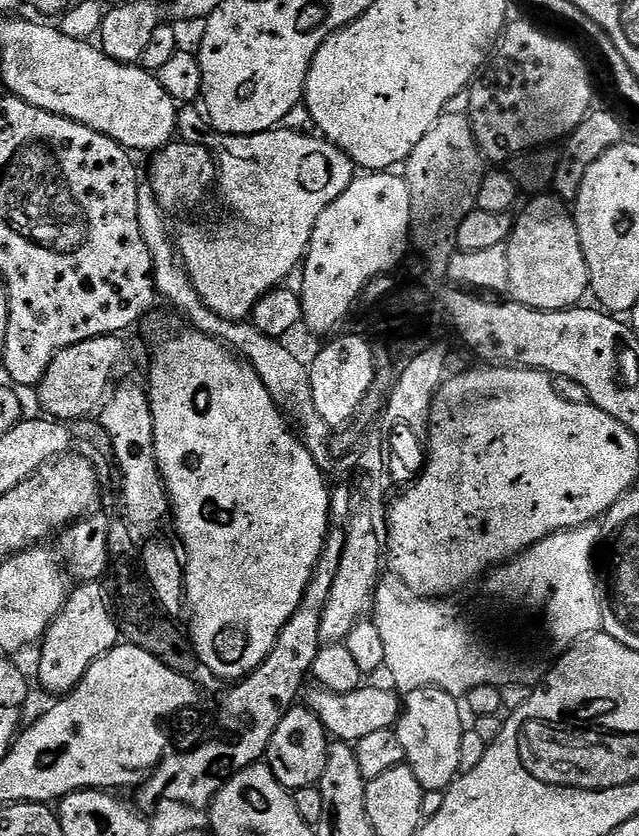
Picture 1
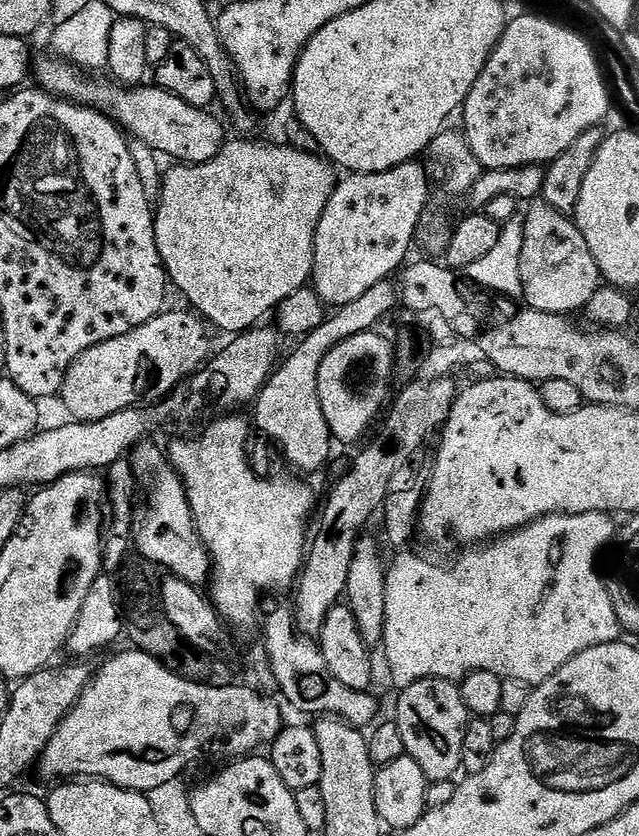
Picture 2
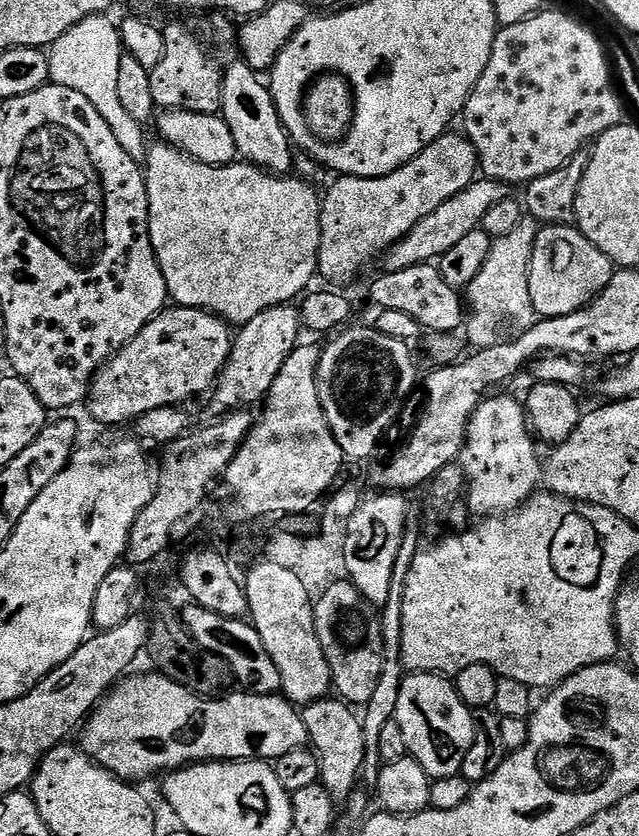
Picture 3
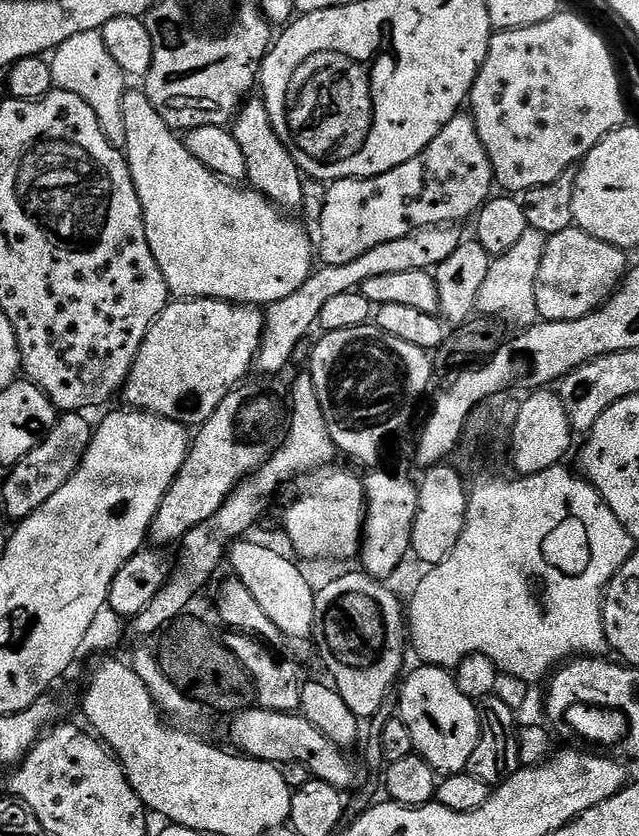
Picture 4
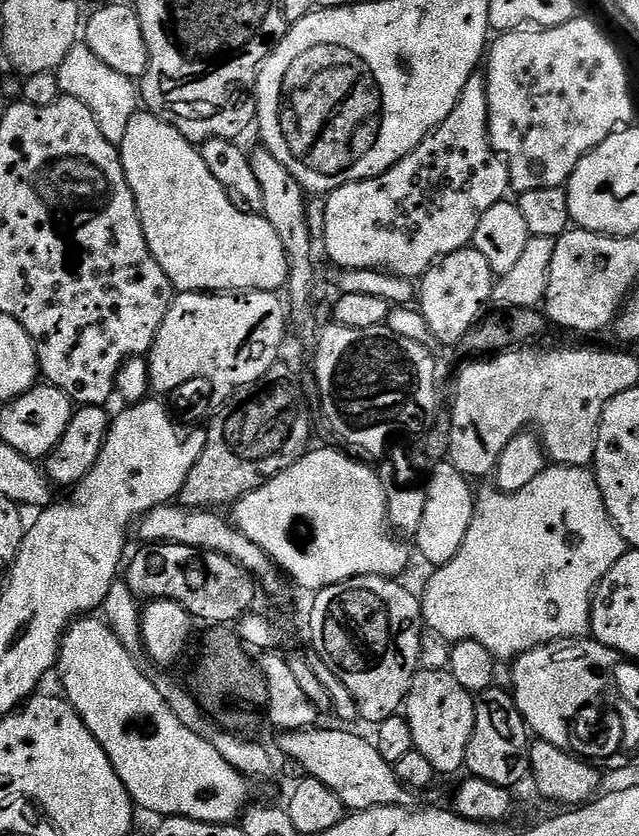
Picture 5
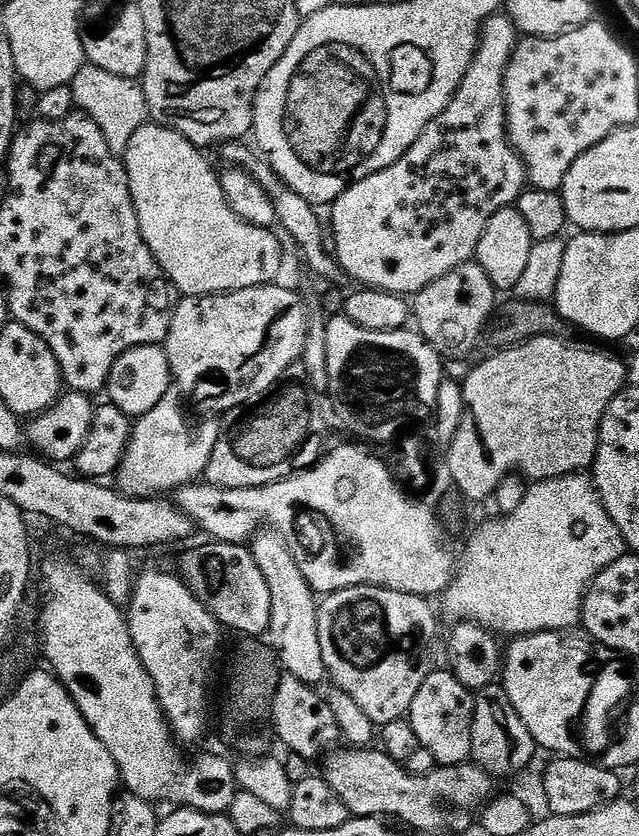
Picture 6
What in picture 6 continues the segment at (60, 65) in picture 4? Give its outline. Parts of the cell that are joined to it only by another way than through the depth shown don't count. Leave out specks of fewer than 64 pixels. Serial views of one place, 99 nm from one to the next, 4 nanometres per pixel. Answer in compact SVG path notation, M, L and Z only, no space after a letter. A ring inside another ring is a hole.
M85 66L78 70L70 87L76 108L96 123L106 146L113 154L123 154L130 146L130 138L134 138L136 131L149 119L143 83L106 74L101 68Z

